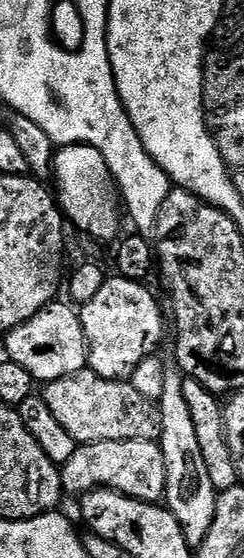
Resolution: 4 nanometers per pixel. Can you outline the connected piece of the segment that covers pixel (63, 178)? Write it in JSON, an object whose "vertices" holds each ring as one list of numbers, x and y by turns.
{"vertices":[[86,145,59,147,53,158,52,178,56,180,56,186,54,185,54,188,56,191,57,205,60,207,65,219,71,225,73,223,78,229,89,232,92,237,100,240,113,239,115,241,121,235,120,214,122,218,122,210,118,188,112,178,109,166,106,164,105,157,102,156,102,152,93,146]]}

